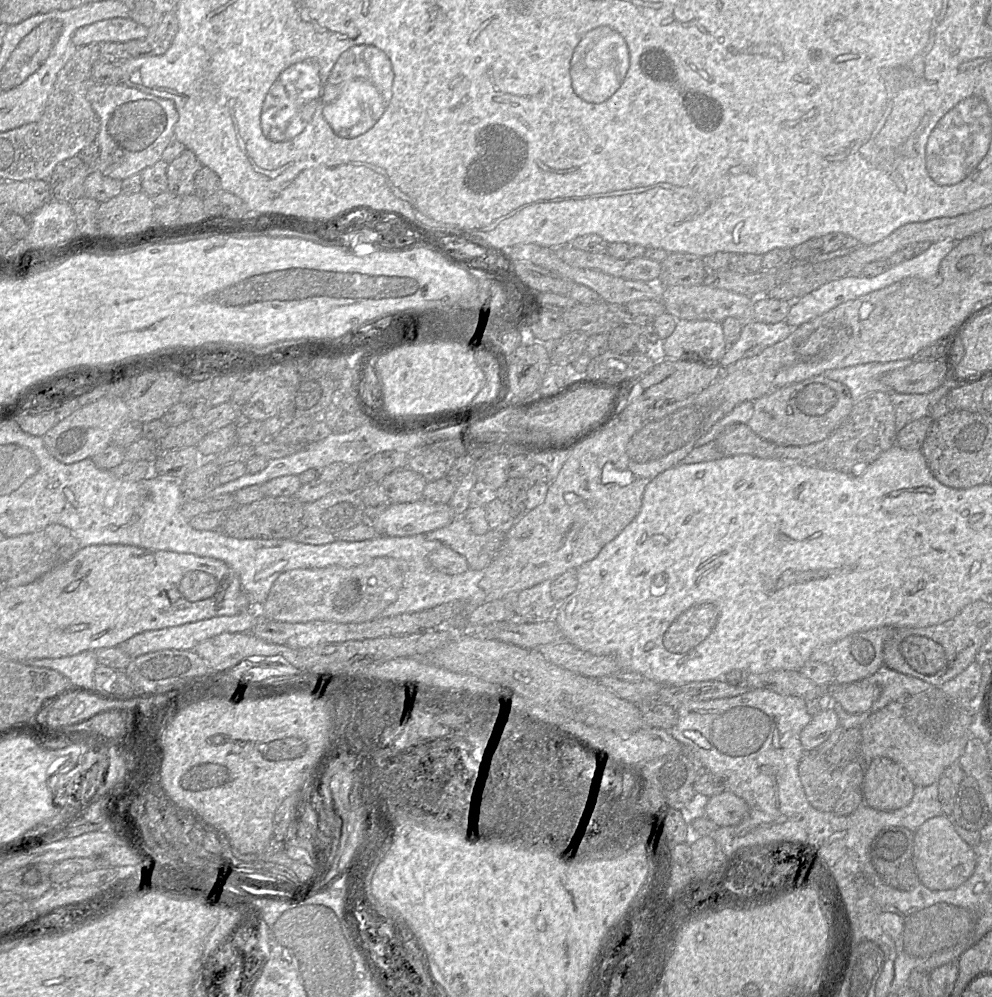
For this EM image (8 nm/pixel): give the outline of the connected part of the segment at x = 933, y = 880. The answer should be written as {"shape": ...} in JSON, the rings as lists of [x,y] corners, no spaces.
{"shape":[[[940,815],[927,820],[916,832],[913,840],[913,862],[919,882],[932,891],[956,889],[973,874],[976,855],[954,829],[951,817]]]}

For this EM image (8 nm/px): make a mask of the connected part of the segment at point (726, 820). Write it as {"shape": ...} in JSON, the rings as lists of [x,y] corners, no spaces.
{"shape":[[[730,791],[708,798],[705,804],[705,817],[719,827],[737,825],[748,813],[746,801]]]}

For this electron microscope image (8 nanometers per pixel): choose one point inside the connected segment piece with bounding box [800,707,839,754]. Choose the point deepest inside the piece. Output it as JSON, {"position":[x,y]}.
{"position":[821,726]}

